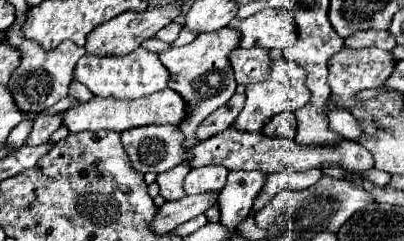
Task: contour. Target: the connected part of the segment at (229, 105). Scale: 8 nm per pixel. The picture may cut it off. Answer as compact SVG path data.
M234 94L222 108L212 112L198 126L198 140L206 140L206 138L226 130L232 124L232 120L236 120L236 116L242 112L242 104L244 104L244 94Z

